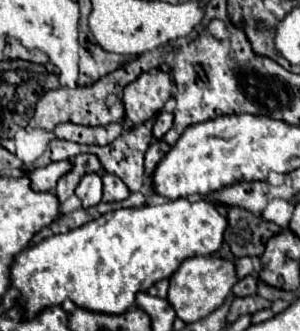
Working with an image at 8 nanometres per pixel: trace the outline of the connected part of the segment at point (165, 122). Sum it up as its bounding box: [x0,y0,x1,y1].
[153,110,173,140]

